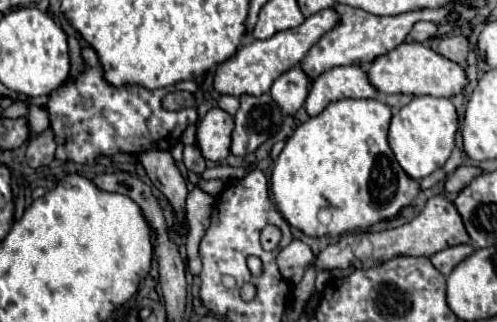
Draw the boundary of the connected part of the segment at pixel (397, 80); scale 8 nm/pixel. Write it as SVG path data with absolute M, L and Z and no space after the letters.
M401 44L369 66L369 80L381 94L413 94L453 98L467 86L467 72L461 64L437 54L425 44Z

